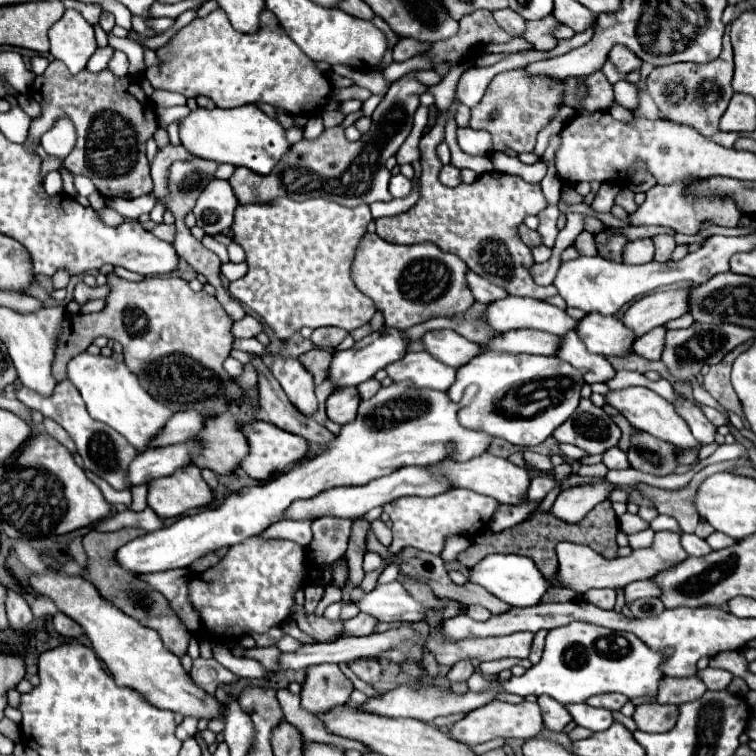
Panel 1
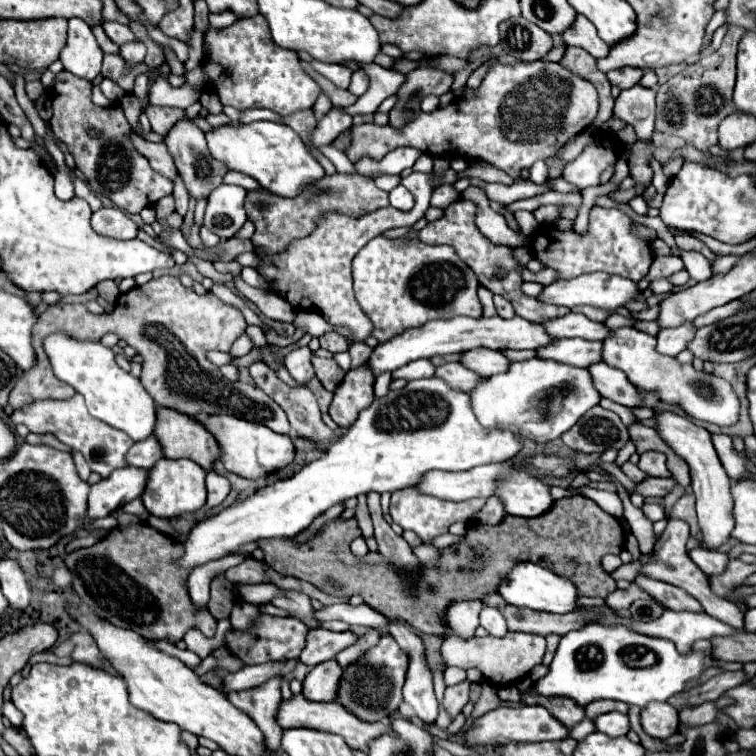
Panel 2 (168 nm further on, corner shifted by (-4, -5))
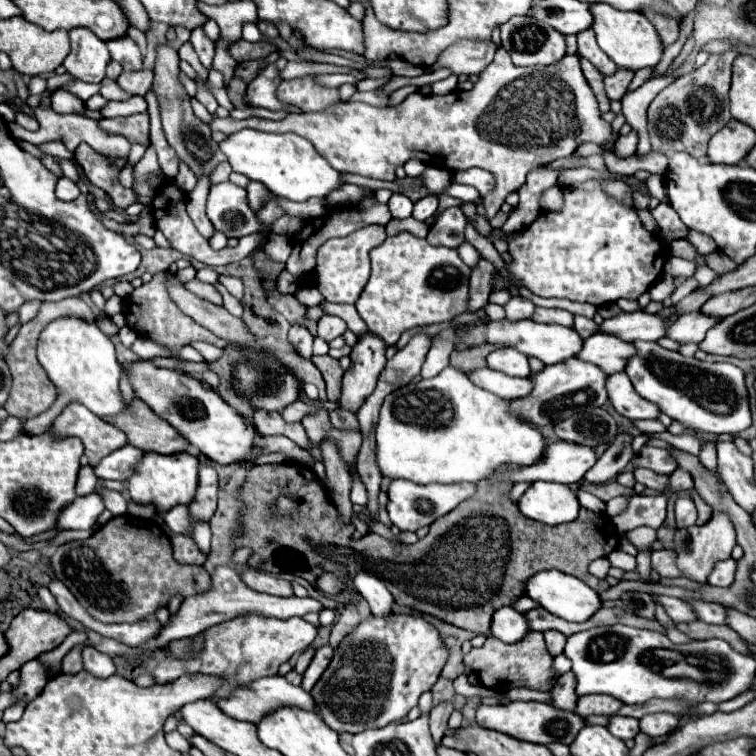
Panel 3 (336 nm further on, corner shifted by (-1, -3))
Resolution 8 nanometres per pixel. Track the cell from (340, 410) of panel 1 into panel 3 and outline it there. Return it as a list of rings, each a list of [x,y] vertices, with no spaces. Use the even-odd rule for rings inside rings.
[[[373,332],[357,336],[357,344],[351,348],[351,368],[343,376],[341,408],[357,412],[365,398],[375,390],[377,378],[385,368],[387,344]]]

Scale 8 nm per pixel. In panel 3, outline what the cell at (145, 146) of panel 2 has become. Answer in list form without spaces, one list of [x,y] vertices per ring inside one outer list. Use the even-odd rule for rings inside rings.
[[[35,106],[33,112],[35,112],[35,118],[39,120],[40,129],[38,129],[38,131],[25,129],[25,134],[23,134],[23,140],[25,142],[43,144],[51,142],[51,140],[61,140],[71,152],[73,152],[81,142],[87,142],[87,144],[89,144],[95,152],[99,152],[99,154],[123,154],[123,156],[129,154],[131,144],[127,142],[127,138],[107,138],[107,134],[103,134],[103,130],[97,128],[97,120],[85,118],[85,116],[81,116],[81,114],[57,114],[57,112],[55,112],[53,108],[49,108],[49,106]]]

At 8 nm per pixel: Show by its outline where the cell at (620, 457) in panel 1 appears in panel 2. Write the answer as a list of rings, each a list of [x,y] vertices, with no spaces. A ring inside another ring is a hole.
[[[624,462],[620,468],[622,468],[622,472],[624,472],[630,480],[634,480],[634,482],[642,482],[642,480],[646,478],[646,474],[644,474],[636,464],[632,464],[632,462]]]

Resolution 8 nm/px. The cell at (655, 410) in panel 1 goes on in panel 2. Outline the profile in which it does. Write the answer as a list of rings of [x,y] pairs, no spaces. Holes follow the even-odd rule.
[[[654,412],[652,420],[656,420],[654,430],[670,444],[670,448],[682,456],[690,466],[690,478],[692,478],[692,490],[696,496],[696,510],[698,510],[698,524],[702,530],[702,544],[706,548],[716,548],[724,544],[730,536],[730,530],[734,528],[732,518],[732,496],[730,496],[730,478],[724,472],[718,454],[712,446],[710,432],[706,428],[700,428],[692,424],[688,418],[678,416],[674,412]]]

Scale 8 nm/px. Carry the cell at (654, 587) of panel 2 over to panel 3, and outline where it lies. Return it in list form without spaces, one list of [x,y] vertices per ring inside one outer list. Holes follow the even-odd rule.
[[[689,602],[695,610],[699,620],[707,624],[727,624],[727,610],[719,604],[705,604],[705,602]]]

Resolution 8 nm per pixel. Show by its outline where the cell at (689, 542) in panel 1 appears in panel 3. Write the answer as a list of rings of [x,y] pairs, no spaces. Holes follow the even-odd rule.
[[[729,558],[727,562],[719,562],[719,566],[715,566],[715,570],[711,572],[709,584],[721,586],[721,588],[731,586],[735,580],[735,568],[737,568],[737,562],[733,558]]]

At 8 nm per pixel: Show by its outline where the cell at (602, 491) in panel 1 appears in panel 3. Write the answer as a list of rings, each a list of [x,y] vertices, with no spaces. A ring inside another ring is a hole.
[[[675,470],[675,474],[669,476],[669,482],[671,482],[671,492],[687,492],[687,490],[693,490],[693,478],[689,472],[685,470]]]

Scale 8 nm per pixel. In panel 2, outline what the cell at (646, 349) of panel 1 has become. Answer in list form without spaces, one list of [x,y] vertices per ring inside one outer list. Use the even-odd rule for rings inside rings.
[[[686,322],[682,326],[678,326],[678,328],[660,330],[658,336],[656,336],[656,340],[658,340],[656,350],[660,354],[666,354],[666,356],[676,356],[694,338],[694,332],[696,332],[696,328],[694,328],[692,322]]]

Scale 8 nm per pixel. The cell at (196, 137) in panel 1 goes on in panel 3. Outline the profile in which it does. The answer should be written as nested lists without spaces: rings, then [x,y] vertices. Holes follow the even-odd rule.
[[[241,130],[231,134],[219,144],[227,156],[233,172],[265,184],[277,196],[293,202],[305,202],[309,198],[325,198],[329,192],[341,188],[345,180],[327,164],[327,160],[315,150],[315,146],[295,134],[267,134],[261,130]]]

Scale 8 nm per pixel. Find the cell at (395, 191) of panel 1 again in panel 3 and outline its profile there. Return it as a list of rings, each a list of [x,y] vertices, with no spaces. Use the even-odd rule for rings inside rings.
[[[393,194],[389,200],[389,210],[391,210],[393,218],[399,218],[399,220],[409,218],[411,210],[413,210],[413,202],[403,194]]]

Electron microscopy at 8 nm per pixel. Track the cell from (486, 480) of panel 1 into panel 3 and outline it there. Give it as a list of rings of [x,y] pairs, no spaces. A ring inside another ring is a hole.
[[[533,482],[517,504],[527,518],[549,526],[575,522],[581,508],[575,490],[555,482]]]

